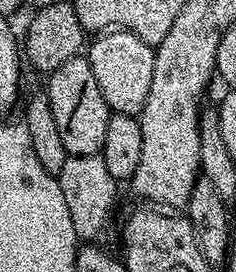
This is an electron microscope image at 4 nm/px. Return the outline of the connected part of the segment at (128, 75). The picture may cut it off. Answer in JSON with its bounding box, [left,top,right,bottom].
[87,30,155,115]

